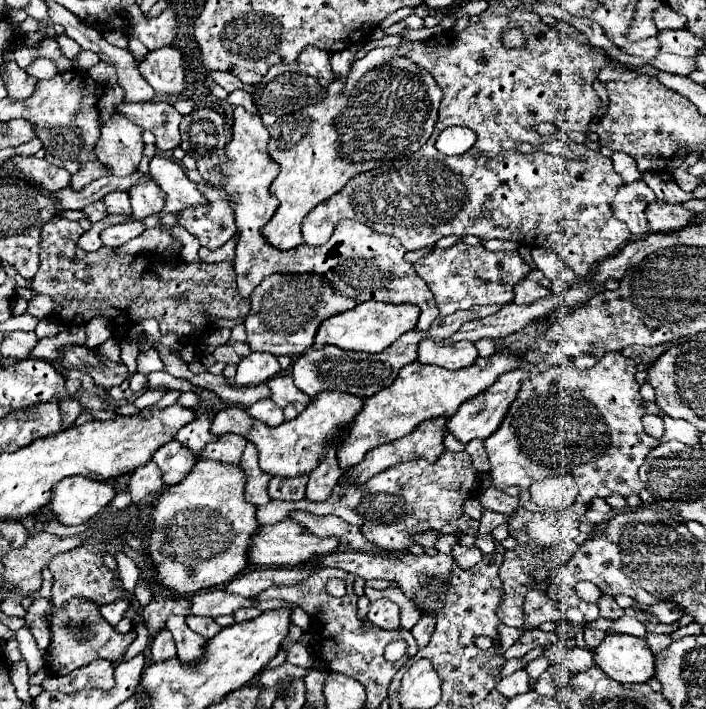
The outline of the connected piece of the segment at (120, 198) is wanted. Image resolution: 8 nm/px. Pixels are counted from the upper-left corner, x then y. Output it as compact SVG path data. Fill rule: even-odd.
M124 192L106 194L102 202L104 202L108 214L130 214L130 198Z

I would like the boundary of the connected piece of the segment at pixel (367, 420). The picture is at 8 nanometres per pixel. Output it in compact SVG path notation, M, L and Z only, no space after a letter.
M496 352L490 358L478 358L478 364L464 370L462 368L444 370L444 368L430 366L430 364L426 366L420 362L404 366L390 386L382 388L380 392L364 400L362 410L356 414L354 422L346 428L346 434L340 440L340 448L336 452L338 466L342 470L348 470L360 464L366 452L410 434L424 420L430 420L436 416L450 418L466 400L484 392L486 386L492 386L500 374L512 368L530 368L530 364L520 356Z

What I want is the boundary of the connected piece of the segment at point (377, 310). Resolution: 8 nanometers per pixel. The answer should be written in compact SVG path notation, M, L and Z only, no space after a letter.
M368 300L350 312L336 314L336 316L324 320L316 334L314 348L322 348L322 344L334 344L334 346L346 348L346 350L376 354L376 352L386 350L404 332L412 330L418 322L418 316L420 316L420 308L414 304L386 304L386 302Z

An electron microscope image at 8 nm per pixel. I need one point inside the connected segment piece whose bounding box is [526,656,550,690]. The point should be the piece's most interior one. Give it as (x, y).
(536, 667)

